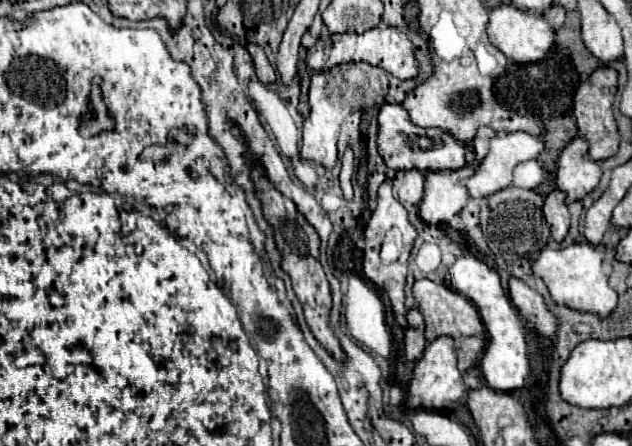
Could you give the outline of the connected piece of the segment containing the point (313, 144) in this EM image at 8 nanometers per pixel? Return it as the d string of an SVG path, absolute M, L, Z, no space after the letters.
M341 64L341 66L335 66L327 72L321 72L321 74L313 74L311 78L311 88L309 88L309 106L311 106L311 114L309 118L303 122L303 144L301 144L301 158L303 160L313 160L313 162L321 162L325 168L333 168L337 164L337 138L339 138L339 130L341 130L341 124L343 120L353 112L353 110L361 110L361 108L372 108L376 105L381 105L385 102L385 96L382 95L381 87L389 86L379 86L379 78L375 78L375 70L369 66L369 64Z

